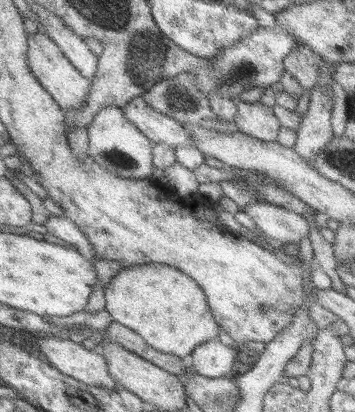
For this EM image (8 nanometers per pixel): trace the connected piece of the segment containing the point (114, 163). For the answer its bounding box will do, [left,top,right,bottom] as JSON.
[88,106,154,179]

